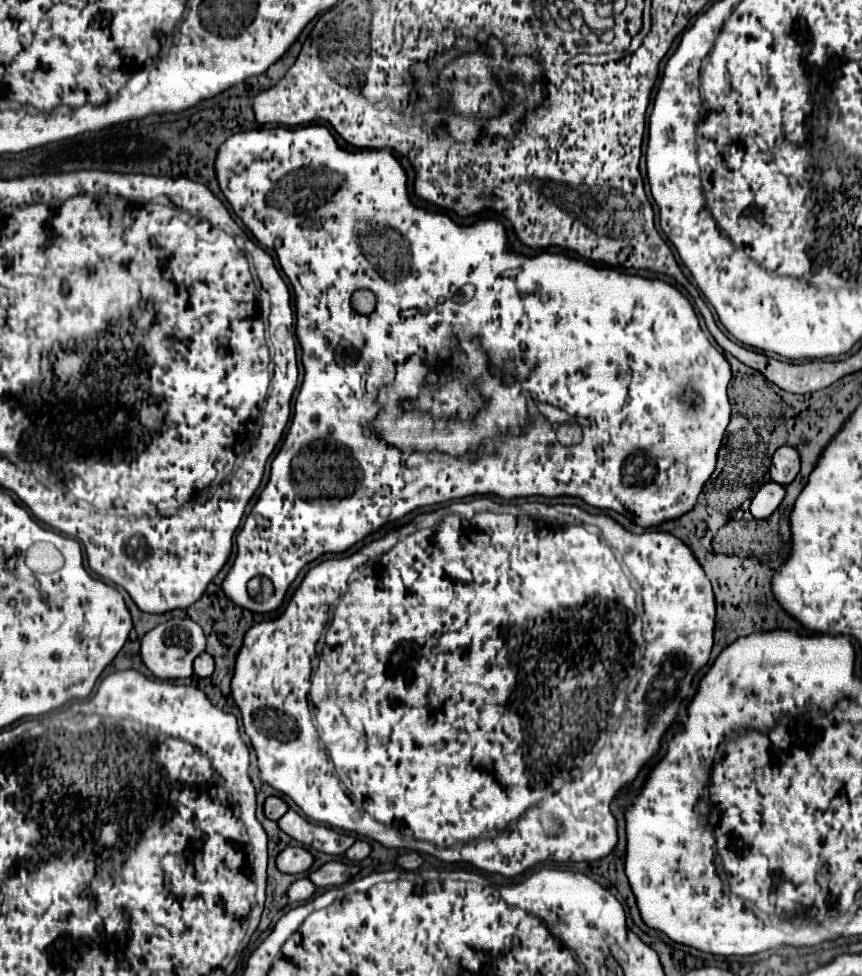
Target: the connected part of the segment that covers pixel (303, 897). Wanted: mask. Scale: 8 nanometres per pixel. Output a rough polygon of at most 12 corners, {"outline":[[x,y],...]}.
{"outline":[[308,877],[288,889],[292,903],[308,901],[316,893]]}

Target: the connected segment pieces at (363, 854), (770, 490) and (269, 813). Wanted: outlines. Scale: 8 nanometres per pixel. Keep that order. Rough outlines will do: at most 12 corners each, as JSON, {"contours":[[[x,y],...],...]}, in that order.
{"contours":[[[366,841],[356,843],[346,851],[350,861],[362,861],[372,851]],[[762,485],[750,505],[756,519],[768,519],[780,507],[786,489]],[[268,797],[264,813],[272,821],[278,821],[288,803],[280,797]]]}

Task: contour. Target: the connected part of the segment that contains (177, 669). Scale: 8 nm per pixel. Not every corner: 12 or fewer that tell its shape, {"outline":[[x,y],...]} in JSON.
{"outline":[[170,619],[142,639],[158,679],[192,677],[206,635],[192,619]]}

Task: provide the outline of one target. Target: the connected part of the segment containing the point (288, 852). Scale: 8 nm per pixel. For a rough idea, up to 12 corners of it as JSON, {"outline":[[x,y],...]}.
{"outline":[[286,847],[276,865],[282,873],[304,873],[314,857],[304,847]]}

